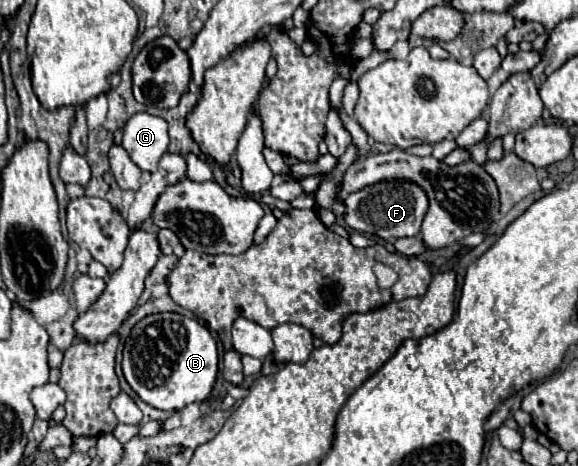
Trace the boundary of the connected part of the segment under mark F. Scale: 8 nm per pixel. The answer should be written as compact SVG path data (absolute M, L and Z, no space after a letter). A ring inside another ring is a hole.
M383 181L383 183L375 183L371 187L365 187L357 193L347 195L345 205L347 205L345 223L351 229L355 229L367 237L375 235L377 239L391 239L391 237L399 239L399 237L419 235L429 203L427 203L425 193L415 183ZM373 197L375 197L375 205L373 205Z

